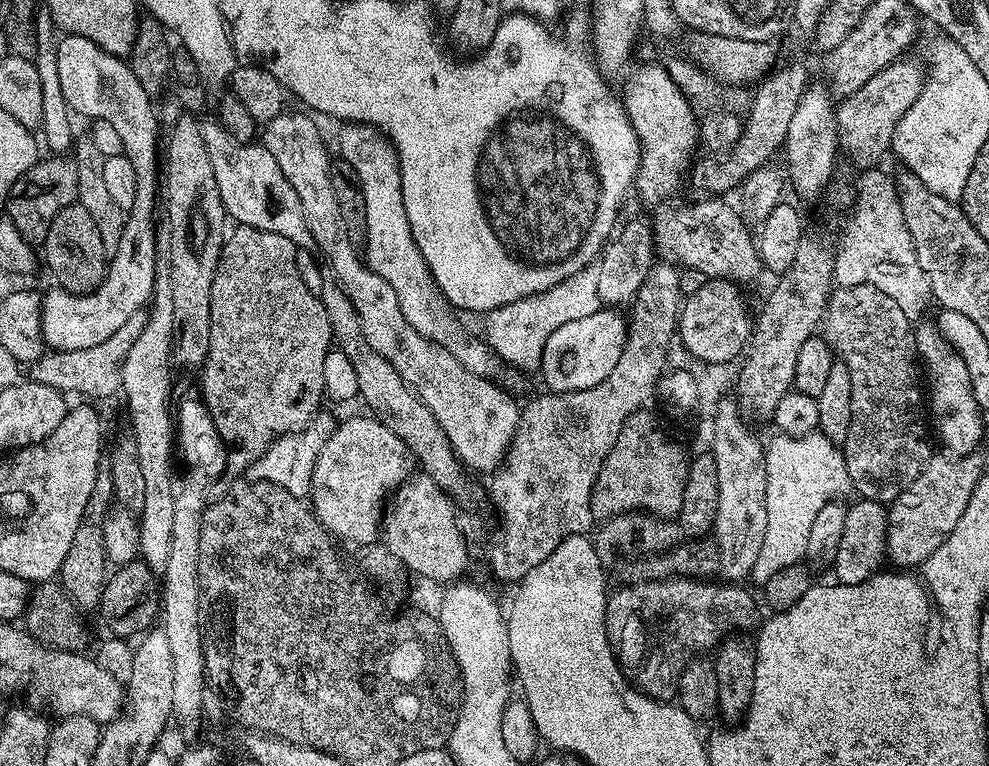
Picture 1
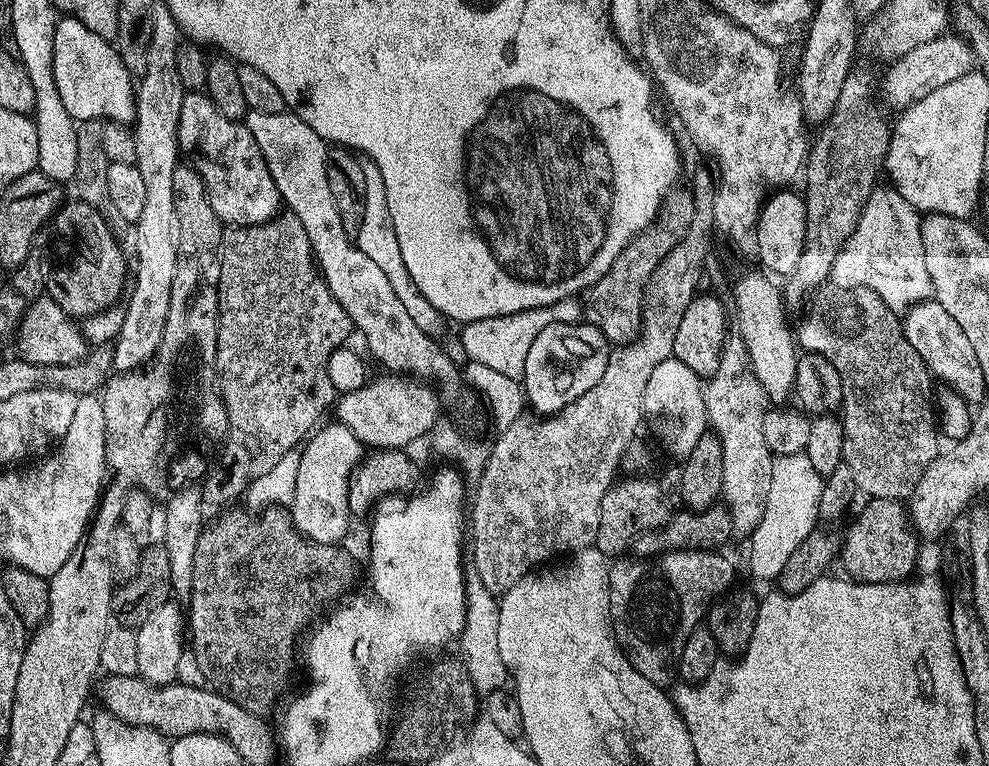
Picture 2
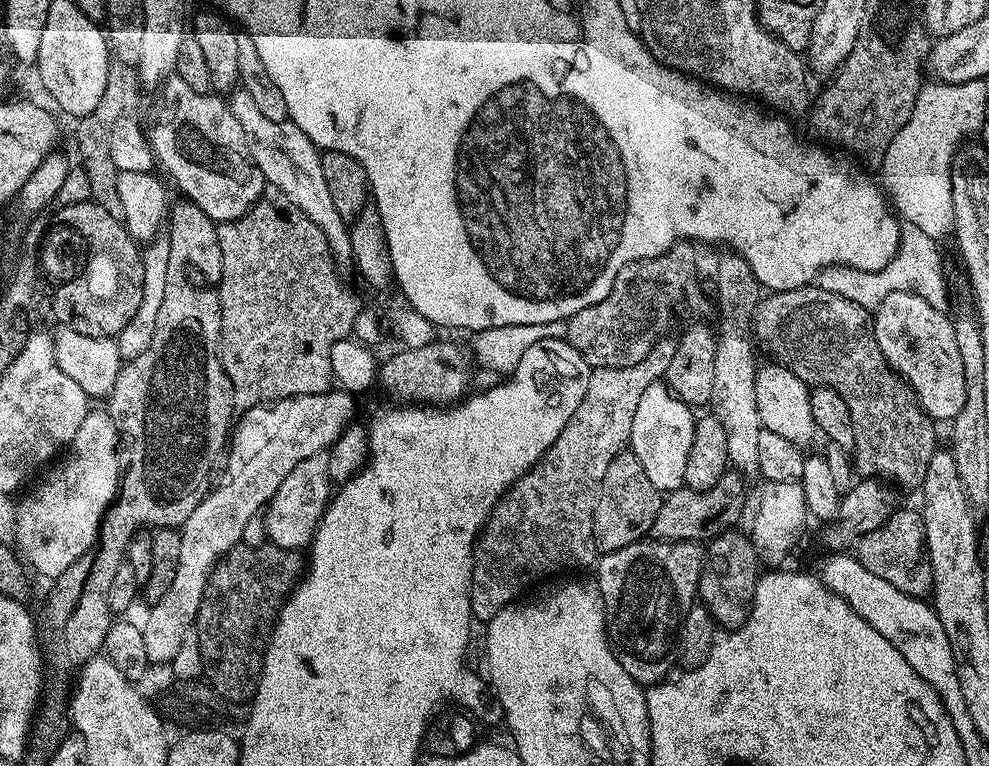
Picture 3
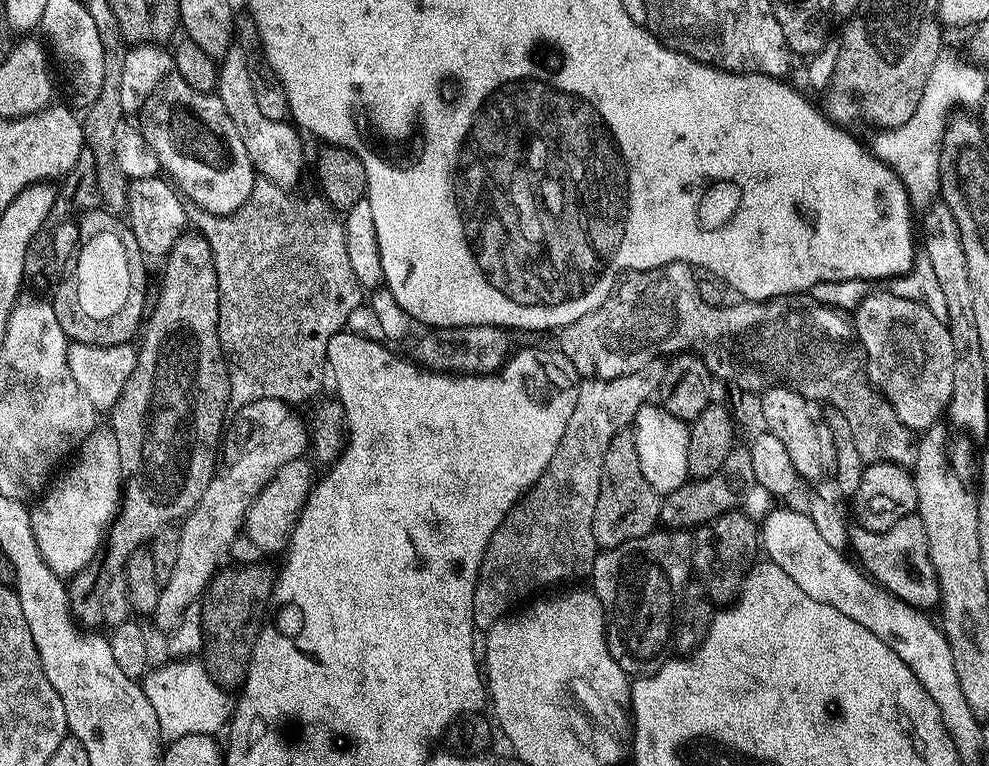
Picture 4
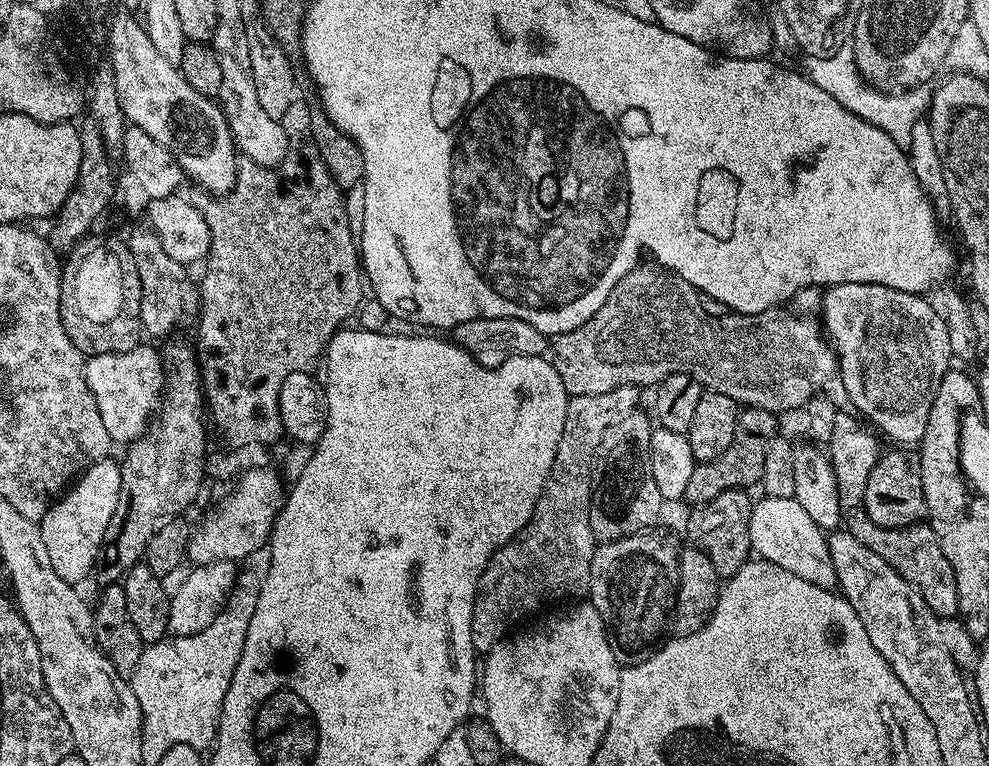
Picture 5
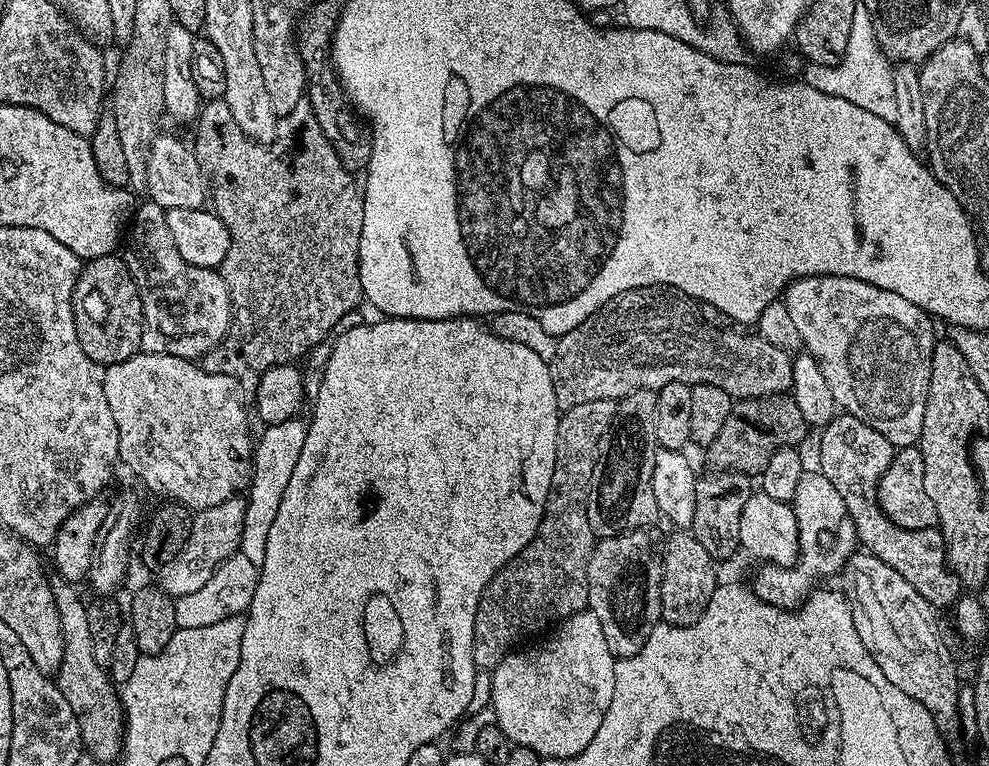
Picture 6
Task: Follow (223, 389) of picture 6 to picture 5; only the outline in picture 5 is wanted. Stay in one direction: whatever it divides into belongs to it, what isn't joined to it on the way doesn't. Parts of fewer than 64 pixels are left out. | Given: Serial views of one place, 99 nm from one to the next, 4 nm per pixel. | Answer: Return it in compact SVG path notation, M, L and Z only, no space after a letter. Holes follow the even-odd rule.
M141 342L134 350L90 356L84 362L84 377L90 394L94 394L98 414L102 414L102 426L106 426L109 441L116 443L117 440L128 446L140 439L149 427L148 415L157 411L166 388L166 369L161 353L157 349L155 352L147 342Z

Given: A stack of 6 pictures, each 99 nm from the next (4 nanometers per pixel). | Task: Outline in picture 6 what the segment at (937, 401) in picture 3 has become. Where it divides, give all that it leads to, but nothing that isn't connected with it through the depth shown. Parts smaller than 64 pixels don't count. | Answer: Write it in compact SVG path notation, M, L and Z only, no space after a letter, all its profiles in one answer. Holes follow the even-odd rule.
M803 276L800 280L792 281L784 289L782 301L785 306L787 321L794 324L794 330L800 335L800 343L806 349L807 355L816 360L822 374L825 375L826 383L830 386L837 409L843 410L847 415L858 418L862 422L866 422L866 426L874 426L874 430L878 430L878 434L882 434L882 438L890 441L893 449L919 445L920 435L922 434L922 418L926 418L926 398L930 390L932 355L934 354L934 346L938 342L935 328L937 325L934 323L933 317L922 311L918 306L914 306L914 302L906 302L906 298L902 298L902 294L882 290L870 282L862 282L858 278L850 278L849 276Z

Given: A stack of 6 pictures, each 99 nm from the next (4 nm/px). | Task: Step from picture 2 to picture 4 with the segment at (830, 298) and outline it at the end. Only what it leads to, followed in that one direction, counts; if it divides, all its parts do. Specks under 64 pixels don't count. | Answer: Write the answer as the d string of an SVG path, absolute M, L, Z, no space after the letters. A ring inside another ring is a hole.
M797 294L794 296L776 296L772 300L744 300L736 302L740 304L728 304L725 308L715 308L712 304L707 304L706 301L700 300L696 304L696 348L695 355L701 360L717 381L725 380L728 384L733 384L736 388L741 388L744 392L757 392L763 394L770 388L793 388L798 394L802 394L806 399L829 404L829 409L841 412L846 418L846 422L850 422L851 433L854 436L854 443L858 446L858 453L862 459L868 464L877 464L878 462L890 462L891 464L902 464L911 466L916 461L916 440L912 429L907 428L905 424L900 422L900 419L894 414L894 410L888 404L887 400L877 392L871 384L868 383L866 375L866 361L864 359L864 349L860 347L853 325L850 323L843 311L827 308L825 304L817 304L811 298L805 298L803 295Z

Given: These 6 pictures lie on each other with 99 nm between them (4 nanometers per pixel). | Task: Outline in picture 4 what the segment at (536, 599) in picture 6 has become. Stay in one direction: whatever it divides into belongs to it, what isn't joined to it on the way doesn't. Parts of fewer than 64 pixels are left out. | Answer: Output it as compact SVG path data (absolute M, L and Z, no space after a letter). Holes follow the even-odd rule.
M653 362L646 368L634 374L626 374L622 378L584 378L579 381L574 414L570 414L570 422L566 422L566 434L562 434L562 442L554 458L550 458L550 466L546 466L542 478L538 478L536 485L514 505L512 513L505 518L502 526L498 526L498 530L494 530L486 546L480 567L480 583L474 590L472 623L477 629L492 628L494 622L503 620L513 609L523 605L529 599L527 596L539 588L548 588L551 584L564 584L567 580L587 581L591 577L592 567L598 555L598 545L592 529L594 506L598 506L602 458L606 454L606 446L610 446L614 434L625 431L635 421L640 407L649 403L659 393L663 377L664 364Z

